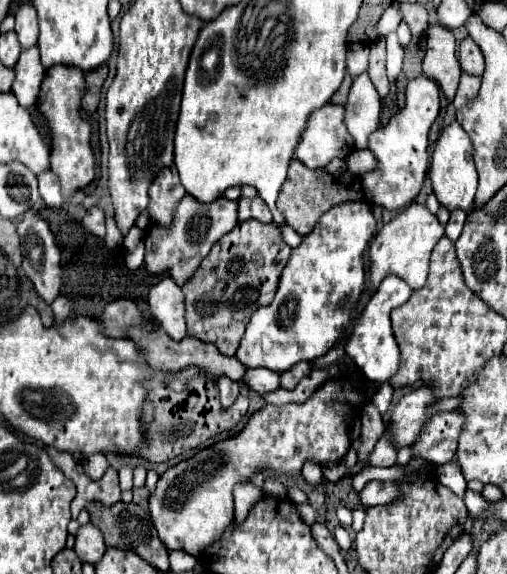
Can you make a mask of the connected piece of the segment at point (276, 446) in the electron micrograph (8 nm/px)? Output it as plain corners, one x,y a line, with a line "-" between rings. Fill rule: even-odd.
356,370
344,372
342,378
326,380
302,404
266,404
248,418
236,436
200,450
160,476
156,492
150,496
150,512
158,538
162,538
168,550
184,550
198,558
232,524
232,490
238,482
250,482
254,474
264,470
296,478
306,460
314,460
320,466
338,464
348,454
350,428
366,404
366,380

